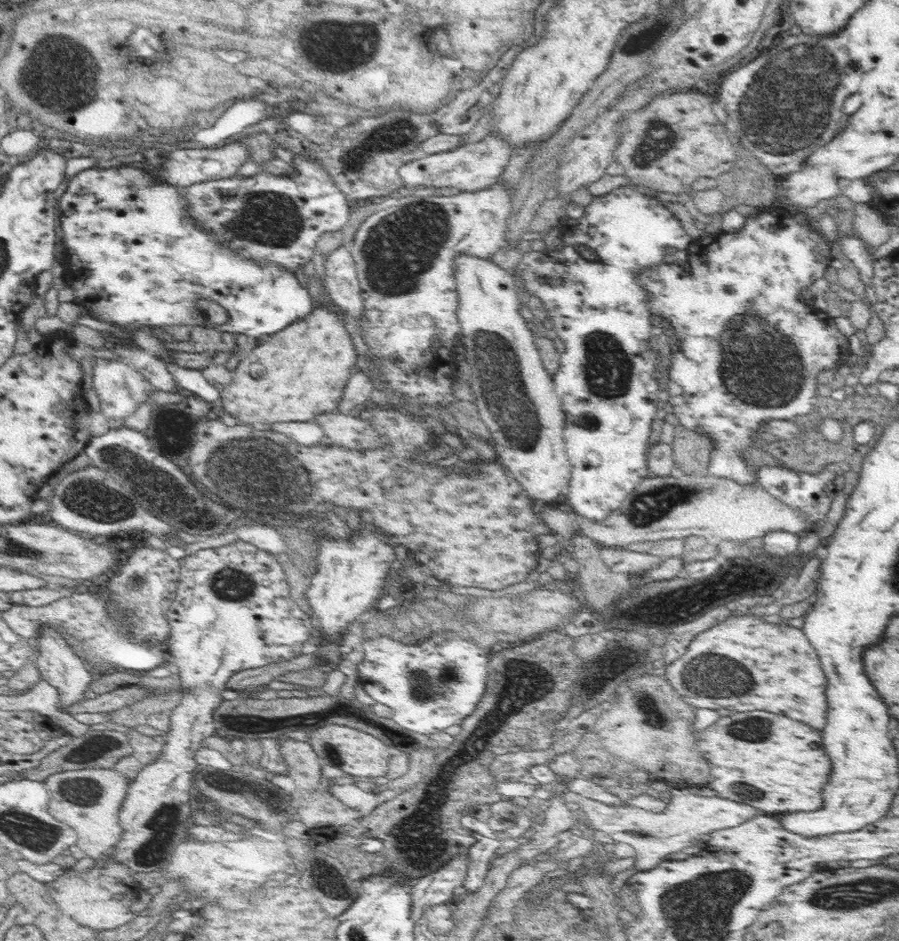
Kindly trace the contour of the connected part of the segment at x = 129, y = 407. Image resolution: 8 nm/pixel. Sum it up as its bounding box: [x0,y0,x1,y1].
[93,357,156,418]

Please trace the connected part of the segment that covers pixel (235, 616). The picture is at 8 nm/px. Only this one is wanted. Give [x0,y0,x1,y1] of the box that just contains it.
[116,539,314,866]

